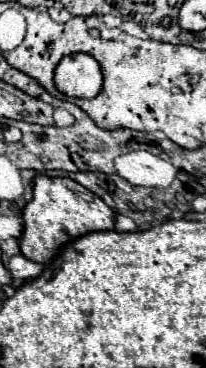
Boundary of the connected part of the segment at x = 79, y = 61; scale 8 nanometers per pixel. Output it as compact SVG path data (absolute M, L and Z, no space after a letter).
M70 54L54 70L56 88L72 98L94 98L102 88L102 72L90 54Z

